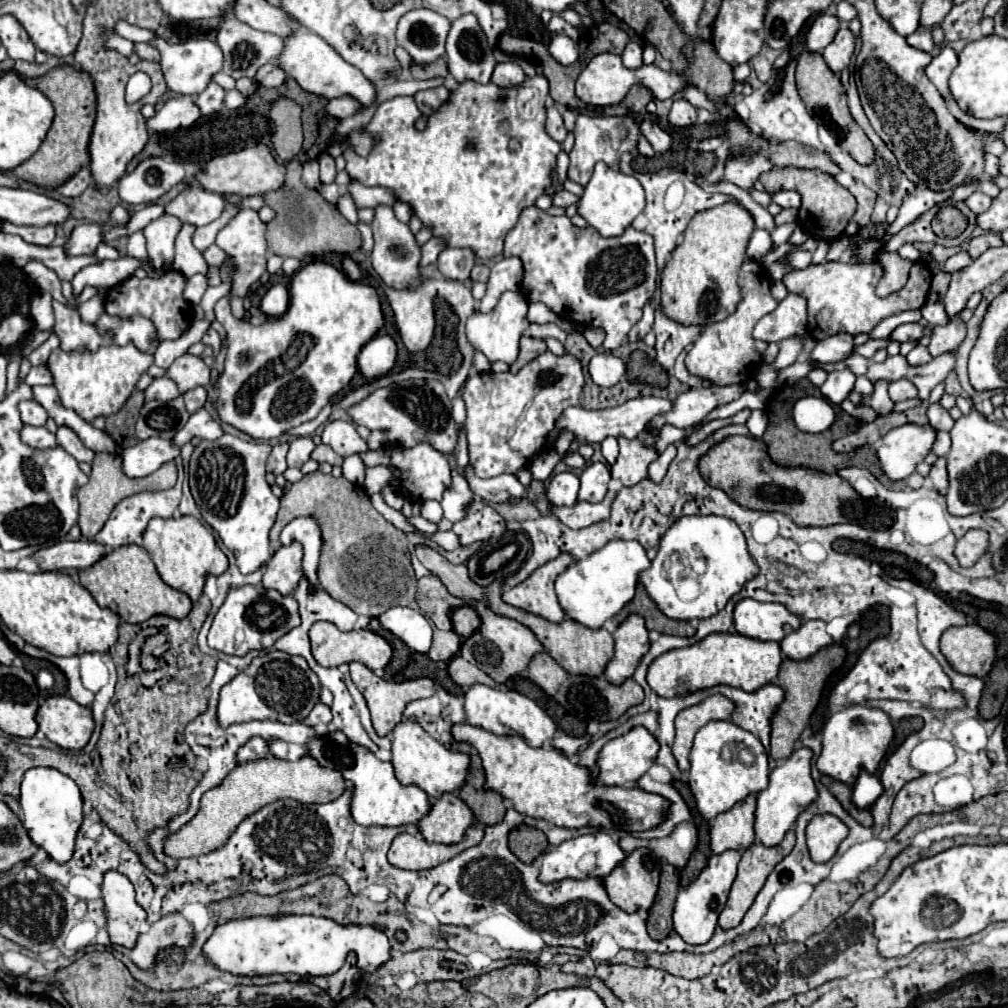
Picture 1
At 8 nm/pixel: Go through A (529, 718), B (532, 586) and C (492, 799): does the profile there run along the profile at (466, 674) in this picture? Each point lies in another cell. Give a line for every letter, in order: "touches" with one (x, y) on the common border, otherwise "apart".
A: touches (481, 684)
B: apart
C: apart

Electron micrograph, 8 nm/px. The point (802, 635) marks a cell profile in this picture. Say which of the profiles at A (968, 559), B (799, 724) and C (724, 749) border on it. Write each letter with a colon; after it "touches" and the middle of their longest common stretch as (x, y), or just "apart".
A: apart
B: touches (810, 656)
C: apart

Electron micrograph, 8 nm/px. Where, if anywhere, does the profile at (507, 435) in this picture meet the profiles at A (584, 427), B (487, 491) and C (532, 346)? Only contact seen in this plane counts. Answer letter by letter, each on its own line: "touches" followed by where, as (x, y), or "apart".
A: touches (554, 424)
B: touches (490, 476)
C: touches (527, 363)

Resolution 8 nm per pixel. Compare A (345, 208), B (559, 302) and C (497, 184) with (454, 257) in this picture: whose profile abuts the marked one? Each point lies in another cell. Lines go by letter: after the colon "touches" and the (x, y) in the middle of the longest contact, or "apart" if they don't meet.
A: apart
B: apart
C: touches (468, 247)

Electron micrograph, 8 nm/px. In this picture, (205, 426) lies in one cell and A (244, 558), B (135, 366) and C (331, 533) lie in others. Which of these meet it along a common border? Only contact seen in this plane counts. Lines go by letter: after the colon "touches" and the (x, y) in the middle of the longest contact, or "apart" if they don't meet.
A: touches (213, 439)
B: apart
C: apart

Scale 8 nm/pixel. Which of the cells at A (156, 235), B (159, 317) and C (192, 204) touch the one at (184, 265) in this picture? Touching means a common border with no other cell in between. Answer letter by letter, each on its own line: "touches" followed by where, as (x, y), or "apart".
A: touches (174, 241)
B: touches (180, 272)
C: touches (190, 222)

